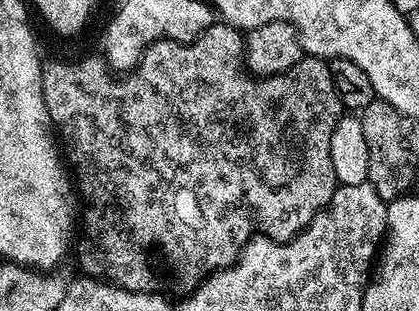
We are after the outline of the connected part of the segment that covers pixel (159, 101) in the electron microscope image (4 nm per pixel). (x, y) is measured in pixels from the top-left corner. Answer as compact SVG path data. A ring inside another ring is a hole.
M221 20L215 21L214 25L210 26L207 30L202 31L202 35L199 38L194 38L190 42L173 42L167 38L161 38L159 42L154 42L151 46L147 46L143 51L138 63L134 66L133 70L123 73L119 76L115 71L111 70L109 65L101 57L98 58L82 58L79 62L49 62L47 61L42 68L42 91L44 92L44 104L48 108L48 116L50 117L53 129L56 131L57 137L60 139L61 145L64 147L64 154L70 157L68 161L69 169L72 171L73 181L78 182L77 193L80 195L80 202L86 205L86 211L81 211L80 214L80 238L82 234L82 243L77 243L76 254L78 250L78 262L82 265L81 273L91 278L99 280L105 280L116 286L123 286L126 290L138 290L142 294L146 294L146 286L150 284L150 272L146 268L146 258L144 258L144 252L140 254L140 246L146 248L146 246L164 246L170 254L170 258L174 260L174 264L182 270L180 274L186 276L186 287L192 290L192 284L199 286L209 274L216 270L223 270L226 266L231 266L235 260L238 259L238 253L241 252L243 246L255 236L265 235L267 238L273 238L275 242L288 242L290 239L306 229L306 225L310 223L313 218L325 206L330 203L334 191L338 189L338 177L336 172L332 168L332 132L336 128L339 118L343 117L344 107L342 101L338 98L336 88L332 84L332 76L330 75L330 67L321 58L315 58L313 56L303 56L296 65L292 68L288 68L284 72L279 74L268 74L265 76L255 76L249 73L244 65L244 34L236 26L231 26ZM194 50L218 50L218 59L215 60L214 66L198 66L194 70Z

